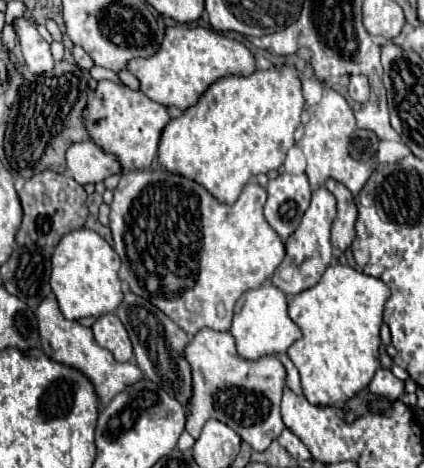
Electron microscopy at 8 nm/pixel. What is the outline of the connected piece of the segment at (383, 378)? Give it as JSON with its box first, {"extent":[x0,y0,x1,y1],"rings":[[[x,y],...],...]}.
{"extent":[368,367,404,399],"rings":[[[380,367],[368,385],[368,391],[374,391],[374,395],[386,395],[388,399],[400,399],[404,395],[404,381],[394,377],[390,369]]]}

